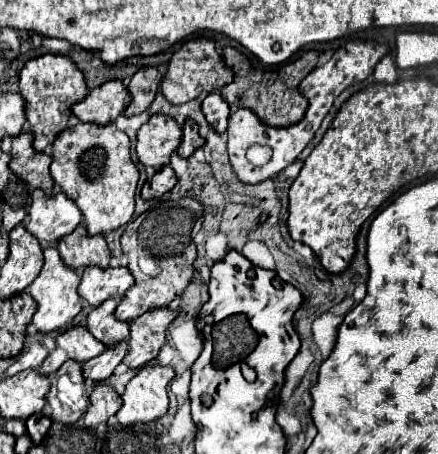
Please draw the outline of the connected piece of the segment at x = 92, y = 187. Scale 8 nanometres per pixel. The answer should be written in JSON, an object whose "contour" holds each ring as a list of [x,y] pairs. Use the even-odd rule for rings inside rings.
{"contour":[[[94,122],[66,128],[54,140],[52,180],[62,192],[76,202],[84,214],[88,236],[106,234],[118,226],[124,226],[134,214],[134,192],[138,184],[138,168],[130,158],[130,140],[116,124],[96,126]],[[86,144],[88,148],[86,148]]]}

